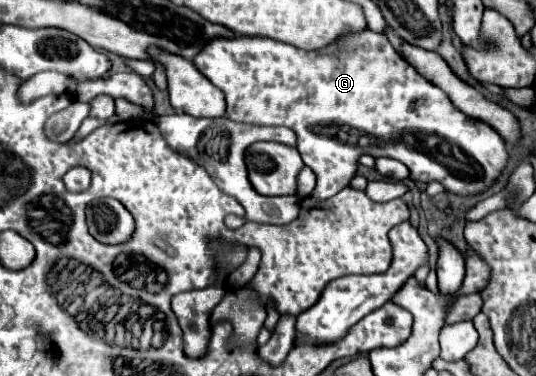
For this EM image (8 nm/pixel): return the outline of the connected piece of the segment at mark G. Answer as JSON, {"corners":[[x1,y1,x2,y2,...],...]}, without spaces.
{"corners":[[370,29,362,31,362,35,348,35,346,39,340,39,334,47,326,49,324,53,322,51,304,51,304,49,298,49,294,45,284,45,284,43,268,39,268,37,248,37,248,35,216,37,210,43,206,43,202,47,202,51,192,61,198,67,198,71,202,75,206,75,224,93,224,97,226,97,226,117,228,119,232,119,236,123,252,123,252,125,284,125,284,127,290,127,296,133,296,149,300,151,302,161,314,171,314,175,318,179,316,189,312,191,312,197,316,197,316,199,328,199,328,197,336,195,340,189,344,189,350,183,350,171,356,171,358,159,362,155,398,159,410,169,410,179,412,181,422,181,422,183,440,181,446,187,446,191,458,193,458,195,476,195,476,193,482,193,484,189,488,189,492,185,492,181,500,175,500,171,506,167,506,161,508,161,506,143,502,141,502,137,490,125,486,125,480,119,472,119,472,117,464,115,460,109,456,109,452,105,450,97,440,87,432,85,422,75,418,75,418,71,394,51,394,47,386,39,386,35,372,33]]}

